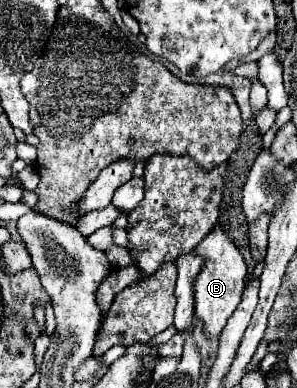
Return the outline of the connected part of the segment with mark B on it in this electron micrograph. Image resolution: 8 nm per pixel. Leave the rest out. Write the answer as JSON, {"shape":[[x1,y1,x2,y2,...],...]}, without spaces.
{"shape":[[216,225,214,231,198,243,196,255,200,255,200,259,204,259,204,271,200,271,200,275,196,275,196,283,192,283,196,315,202,319,208,335,220,335,228,317,238,307,242,291,246,287,244,285,244,277,248,273,246,263,238,251,238,247,228,239,228,235,224,233,224,229,220,225]]}

